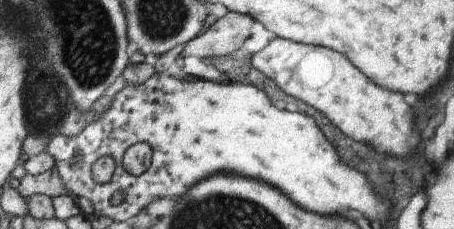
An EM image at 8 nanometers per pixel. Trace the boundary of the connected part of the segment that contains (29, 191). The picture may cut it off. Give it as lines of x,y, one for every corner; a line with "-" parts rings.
57,166
45,174
32,175
27,173
25,177
20,179
17,190
25,197
33,197
35,194
47,194
51,197
71,195

